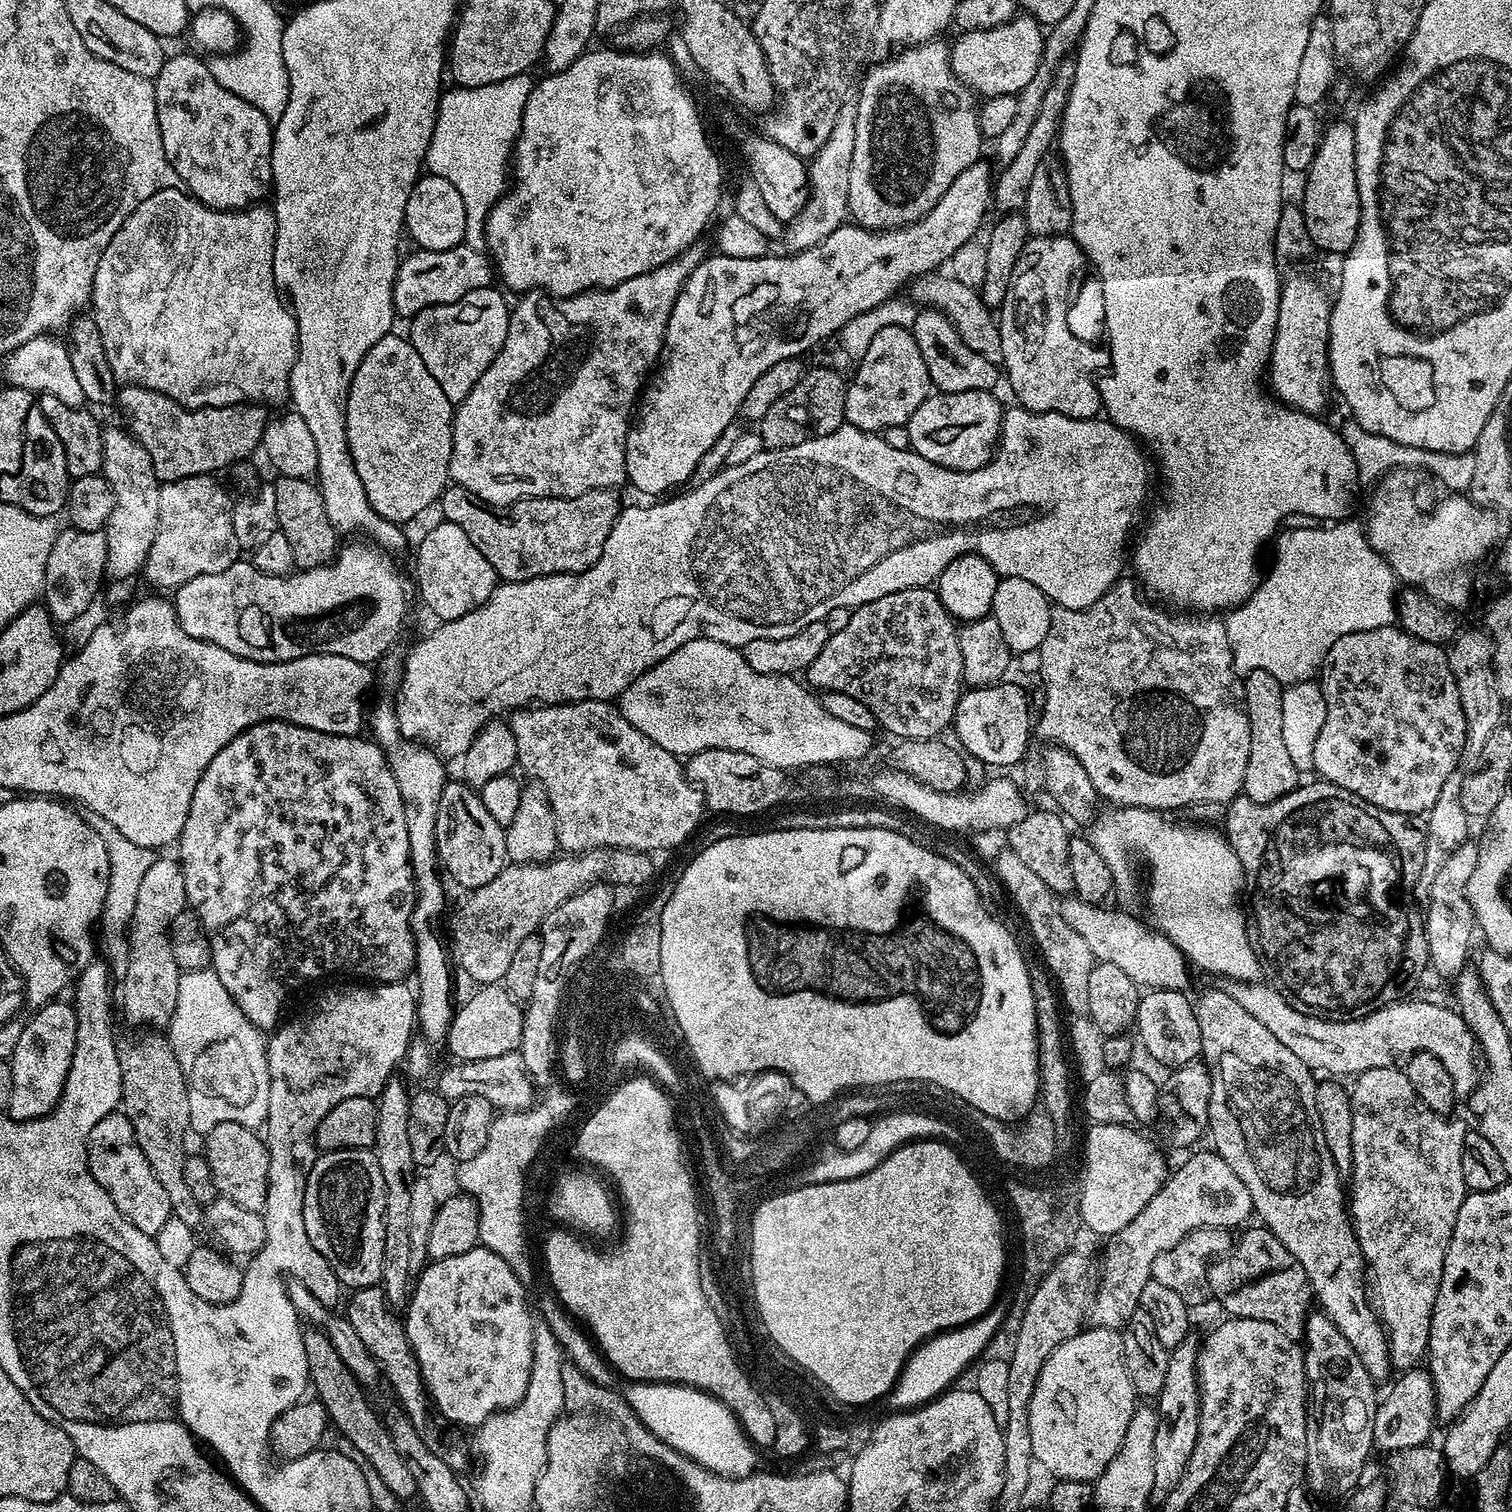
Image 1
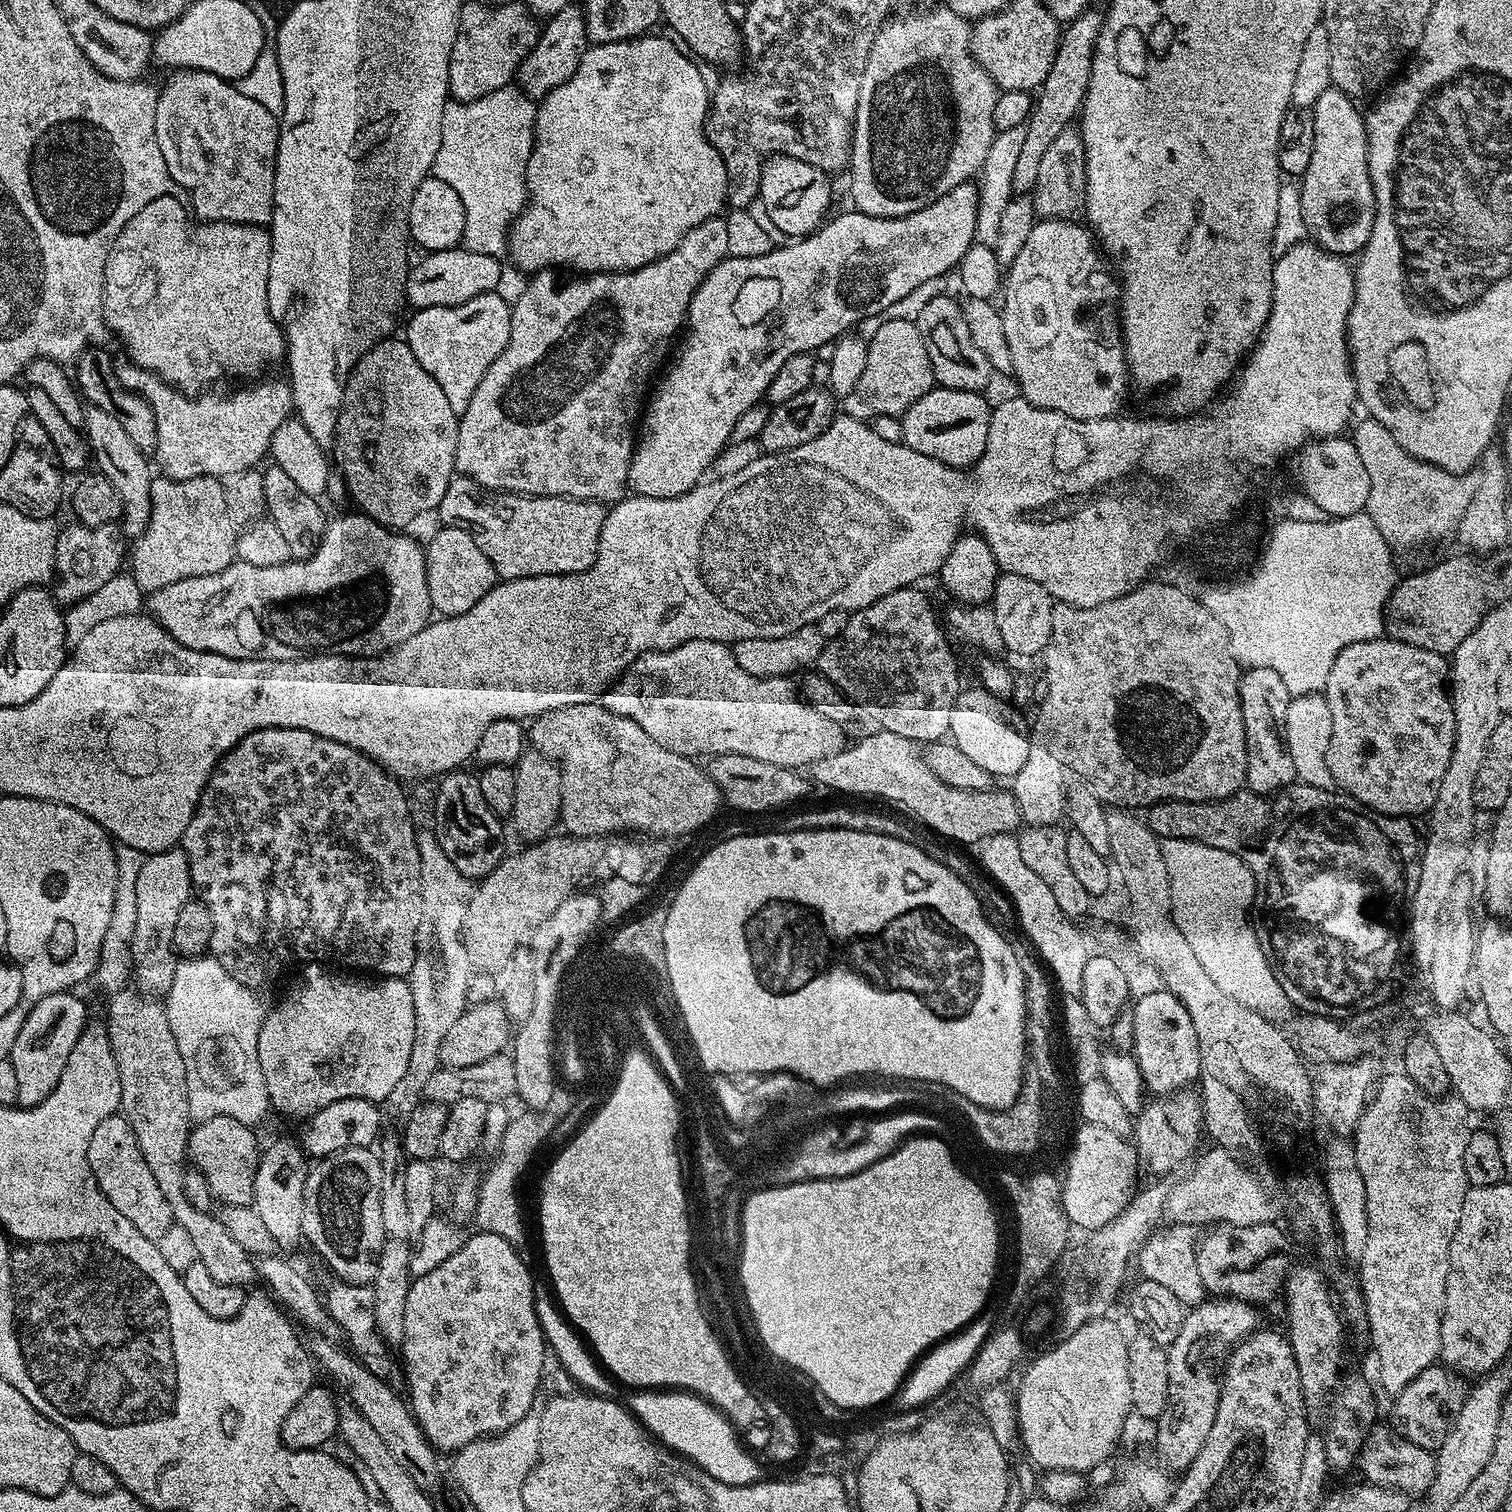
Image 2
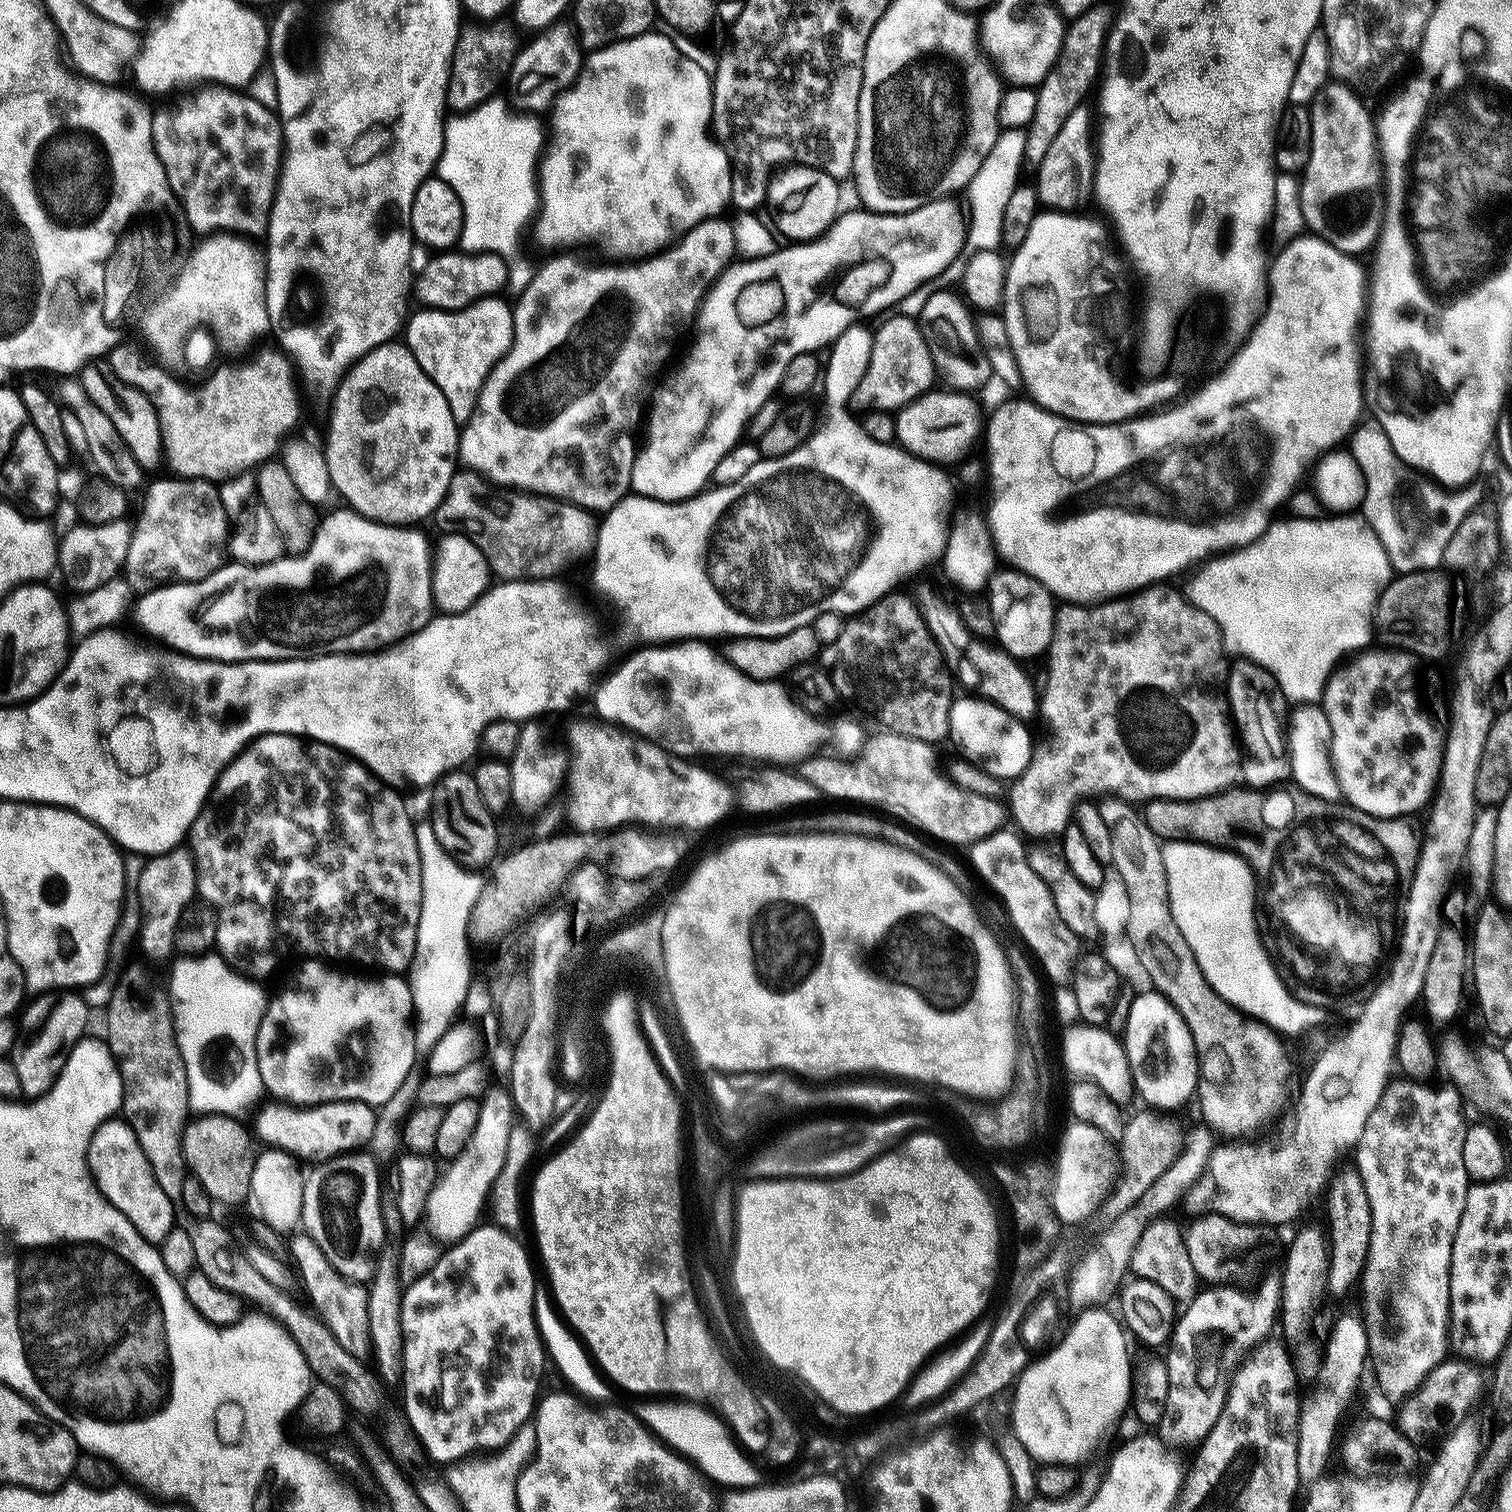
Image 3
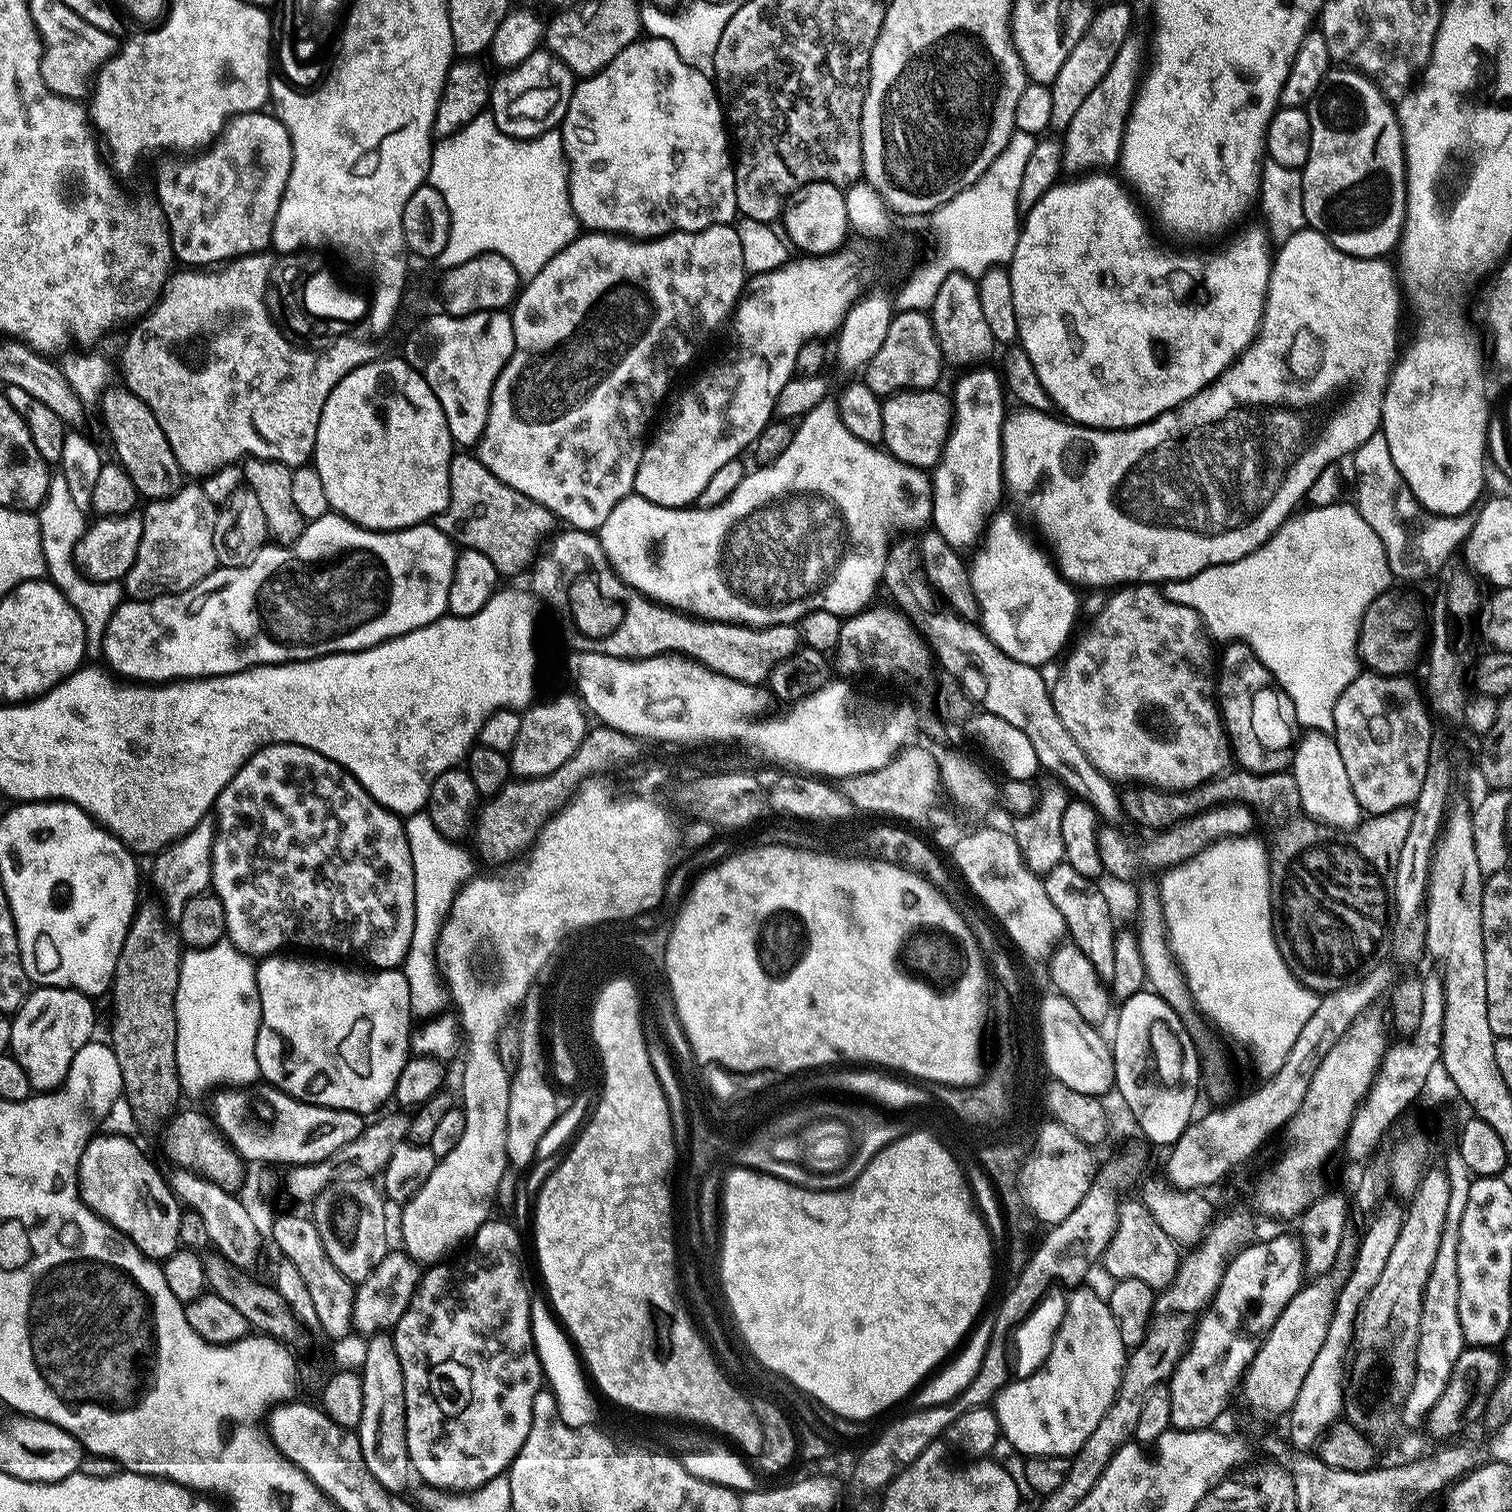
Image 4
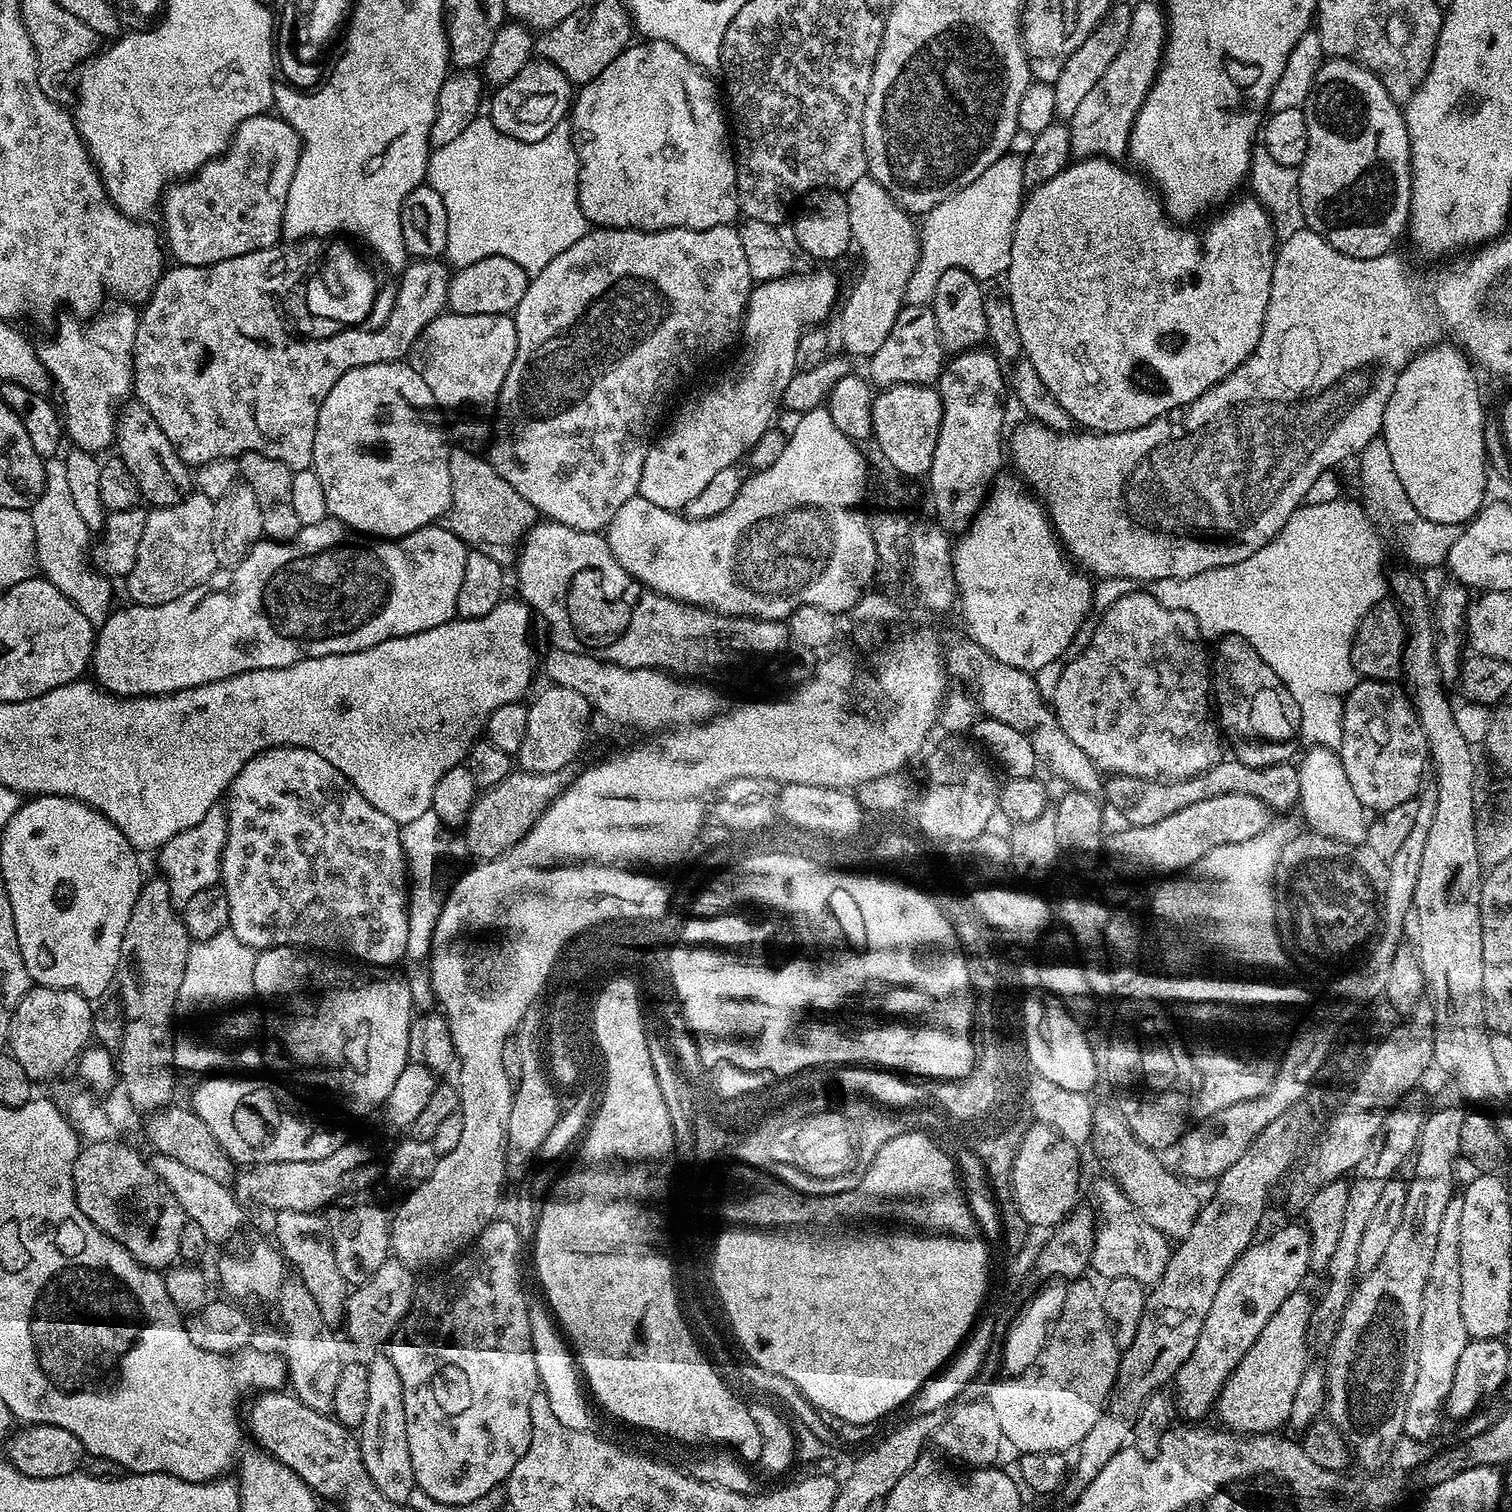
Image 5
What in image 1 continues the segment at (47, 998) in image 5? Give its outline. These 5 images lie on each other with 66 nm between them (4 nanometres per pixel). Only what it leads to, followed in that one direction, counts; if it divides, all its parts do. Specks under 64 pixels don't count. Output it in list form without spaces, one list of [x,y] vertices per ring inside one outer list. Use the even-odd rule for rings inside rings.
[[[49,1002],[35,1009],[10,1059],[14,1070],[14,1095],[6,1110],[13,1120],[47,1117],[60,1103],[60,1095],[76,1049],[78,1018],[71,1003]]]

